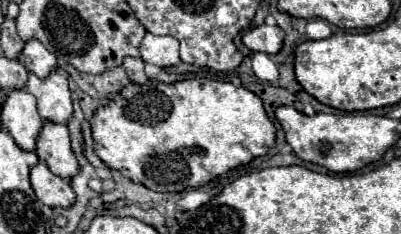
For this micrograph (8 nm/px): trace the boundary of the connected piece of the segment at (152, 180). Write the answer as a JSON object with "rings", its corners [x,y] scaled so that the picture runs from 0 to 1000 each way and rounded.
{"rings":[[[461,338],[444,346],[444,355],[429,355],[429,363],[414,363],[414,355],[394,355],[394,346],[369,346],[359,363],[339,363],[339,355],[319,355],[279,432],[274,449],[264,457],[249,457],[239,474],[239,491],[229,500],[229,577],[234,577],[234,637],[239,637],[239,662],[274,714],[274,722],[289,722],[299,731],[309,756],[329,765],[334,782],[354,782],[364,791],[369,808],[379,816],[399,816],[399,825],[449,825],[459,808],[489,808],[489,799],[504,799],[514,791],[519,774],[569,739],[574,722],[589,722],[594,705],[613,705],[623,697],[633,671],[648,671],[648,662],[663,662],[673,645],[673,628],[683,620],[688,603],[688,543],[683,526],[673,517],[673,500],[663,491],[658,474],[658,449],[653,449],[653,423],[608,380],[608,372],[584,372],[579,355],[564,355],[564,346],[524,342],[524,338]]]}

